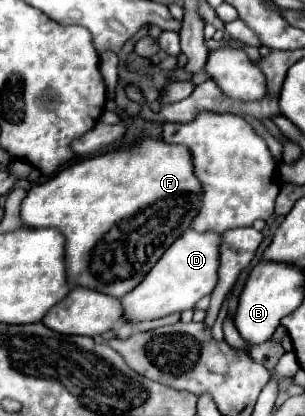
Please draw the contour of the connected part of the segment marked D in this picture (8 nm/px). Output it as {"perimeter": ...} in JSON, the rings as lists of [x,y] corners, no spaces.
{"perimeter":[[[188,230],[182,234],[160,258],[160,262],[150,270],[150,274],[124,298],[124,318],[138,324],[142,320],[154,320],[168,316],[172,312],[184,312],[194,308],[202,296],[212,294],[218,284],[220,266],[220,234],[216,232],[196,232]]]}

